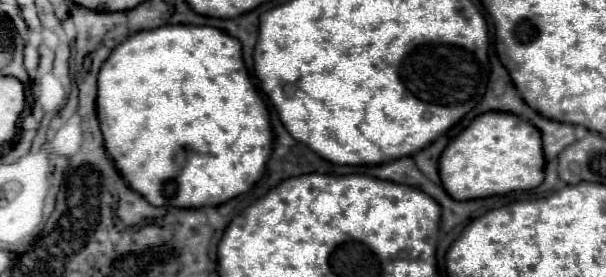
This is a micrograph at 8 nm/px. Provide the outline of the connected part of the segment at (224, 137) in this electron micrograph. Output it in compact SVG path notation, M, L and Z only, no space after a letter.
M176 24L176 26L160 26L154 30L142 30L126 38L104 62L98 74L98 100L96 100L98 120L104 134L106 152L114 160L118 172L124 176L128 186L142 194L150 204L154 206L178 206L178 208L202 208L202 206L218 206L224 204L246 190L250 190L264 174L266 162L272 152L272 130L268 120L268 110L252 86L244 60L242 60L242 46L234 36L228 36L226 32L212 28L212 26L188 26L188 24Z

